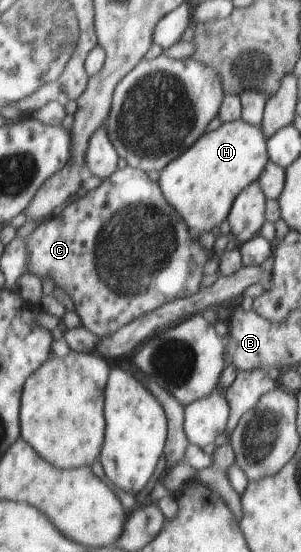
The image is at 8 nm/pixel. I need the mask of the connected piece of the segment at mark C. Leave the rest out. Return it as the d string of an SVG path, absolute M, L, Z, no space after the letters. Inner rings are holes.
M126 165L124 168L118 168L115 172L112 172L107 178L102 179L102 183L97 188L90 190L85 196L82 196L82 198L78 198L75 202L66 202L58 211L39 223L38 226L23 239L25 250L27 251L25 272L34 275L36 278L40 279L40 281L50 278L54 288L62 290L66 296L70 297L74 305L73 311L80 319L80 326L88 330L92 335L102 338L105 335L110 335L116 330L119 330L133 319L144 316L144 314L159 308L165 303L174 301L179 297L186 297L192 293L196 293L200 276L202 276L200 270L204 268L204 262L206 262L206 258L210 257L210 252L200 250L200 248L198 248L198 242L190 238L190 232L188 232L186 228L185 222L180 218L179 214L176 213L176 210L172 209L171 206L167 204L166 198L163 197L162 190L160 190L157 182L149 180L147 174L144 173L142 169L136 169L132 165Z

